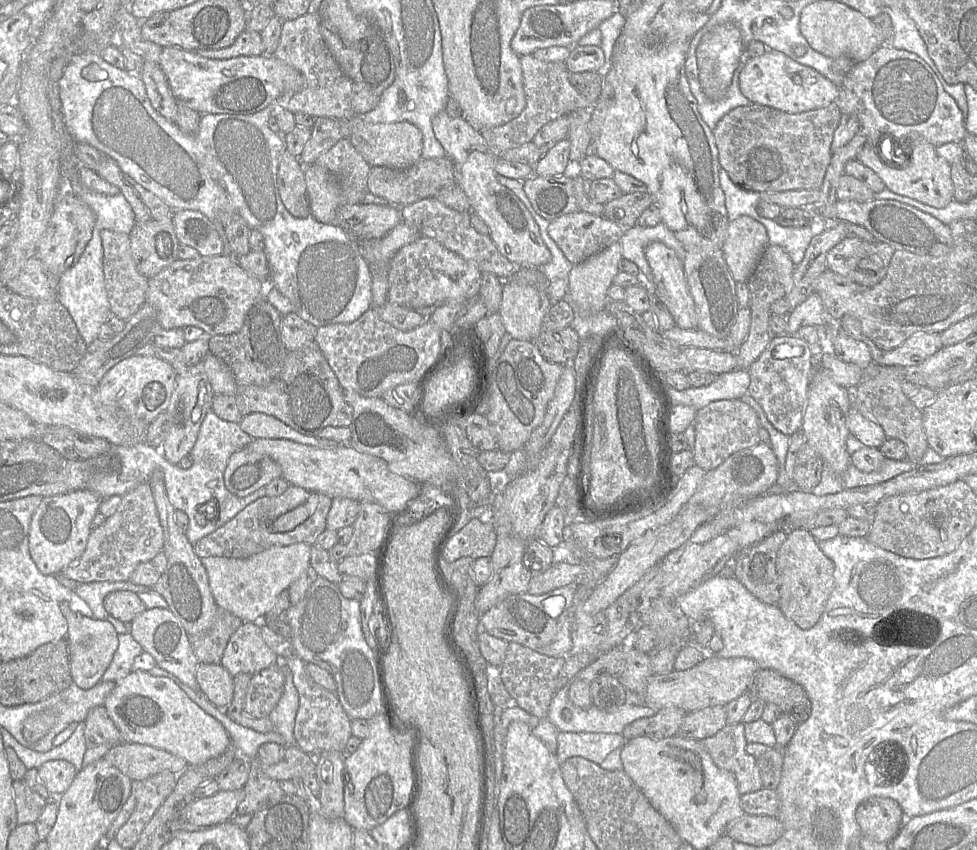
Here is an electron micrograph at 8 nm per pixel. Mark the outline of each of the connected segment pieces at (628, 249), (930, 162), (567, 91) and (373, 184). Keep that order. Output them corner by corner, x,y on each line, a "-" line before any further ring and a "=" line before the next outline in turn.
662,222
653,227
642,227
636,224
631,228
625,228
624,234
619,240
622,258
630,260
638,266
643,283
649,289
653,289
653,275
645,257
645,248
652,242
665,244
676,253
681,262
684,261
686,255
682,243
=
916,132
900,138
899,142
885,141
885,145
889,143
893,145
894,151
897,150
896,147
902,150
895,153
893,165
885,159
882,145
875,147
875,144
867,144
867,141
858,152
856,160
872,169
884,182
886,188
896,194
939,209
946,207
954,199
951,164
937,155
931,143
=
532,54
519,57
526,101
524,109
516,118
503,125
483,128
479,131
495,157
509,149
532,141
541,127
559,116
567,115
579,109
591,110
593,107
593,104
571,85
570,72
565,62
545,62
534,58
=
445,156
431,159
420,158
414,165
404,170
371,166
368,173
367,190
384,198
392,206
402,207
422,199
435,198
456,211
471,211
470,202
465,192
456,183
453,164

